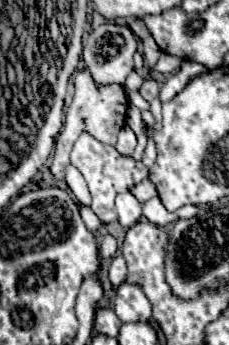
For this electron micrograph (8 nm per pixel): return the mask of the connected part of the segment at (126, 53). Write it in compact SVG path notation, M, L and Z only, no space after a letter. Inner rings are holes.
M107 22L99 28L95 28L85 46L83 46L83 62L85 68L89 70L91 78L99 86L109 86L109 84L125 84L127 74L133 70L133 54L137 50L137 40L133 32L127 26L117 26L113 22Z

